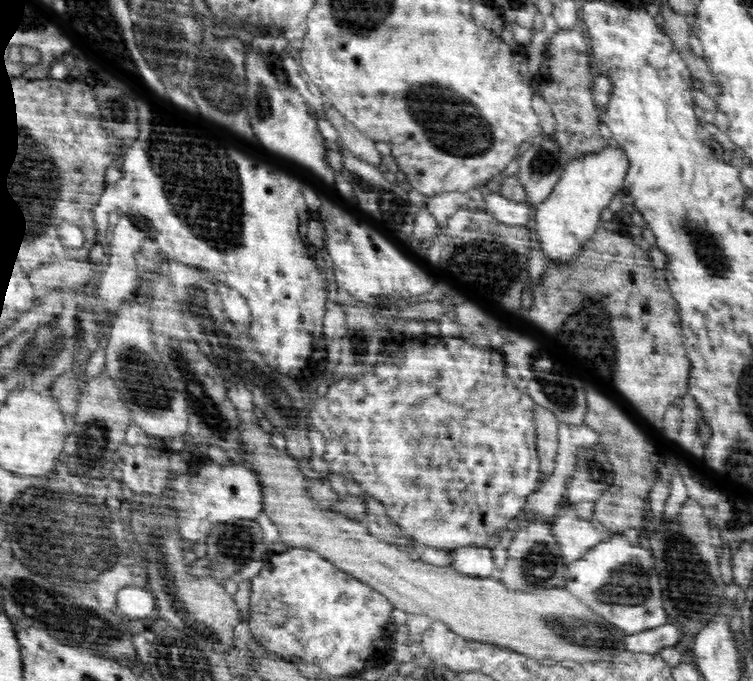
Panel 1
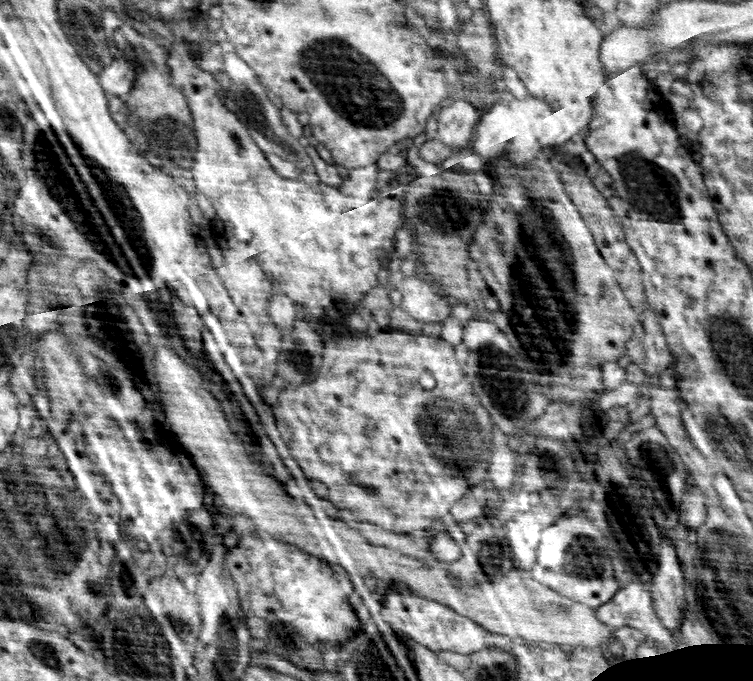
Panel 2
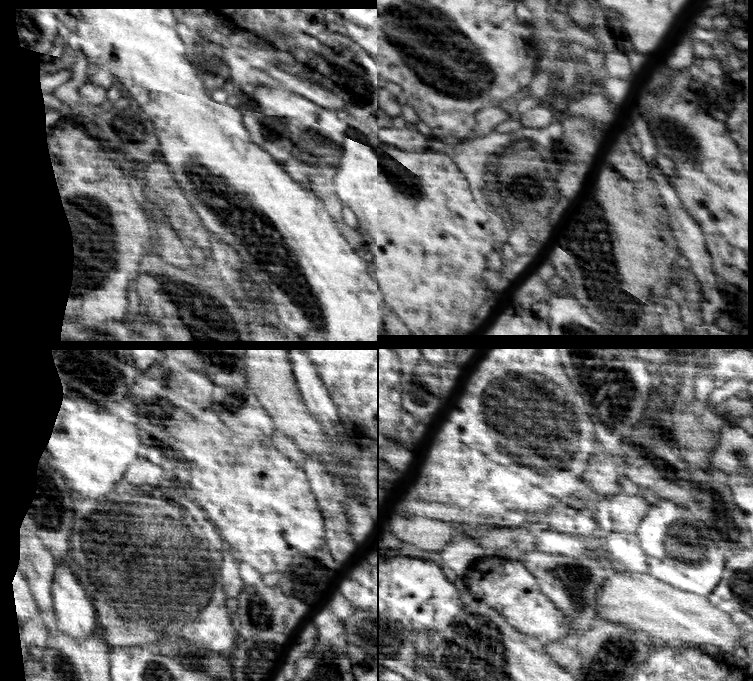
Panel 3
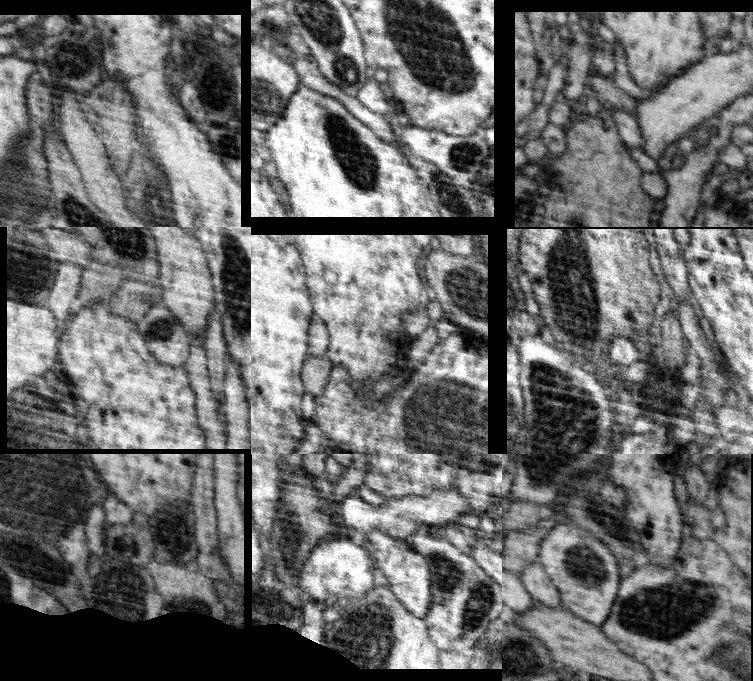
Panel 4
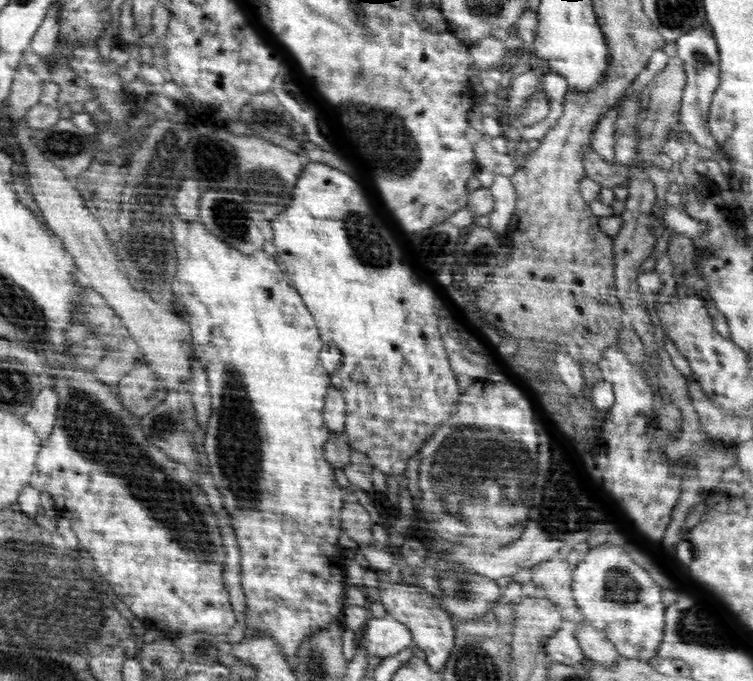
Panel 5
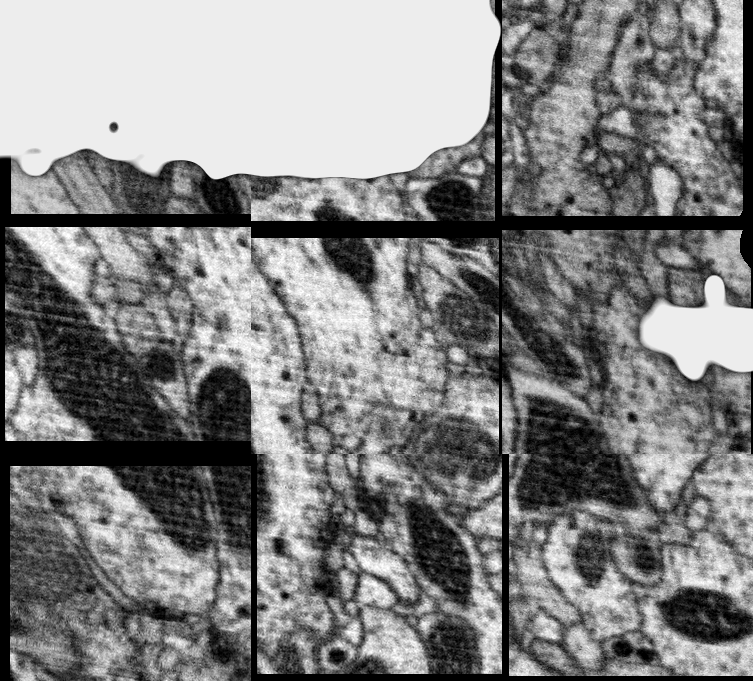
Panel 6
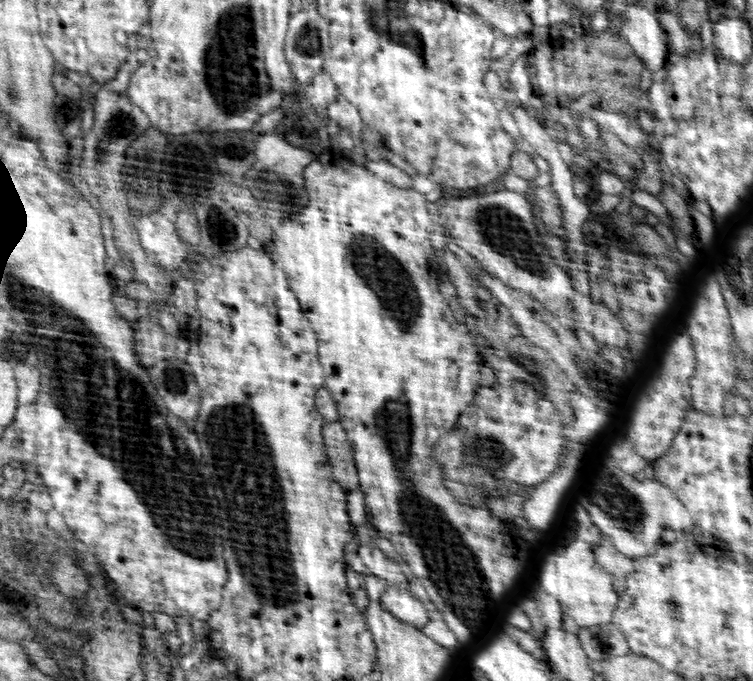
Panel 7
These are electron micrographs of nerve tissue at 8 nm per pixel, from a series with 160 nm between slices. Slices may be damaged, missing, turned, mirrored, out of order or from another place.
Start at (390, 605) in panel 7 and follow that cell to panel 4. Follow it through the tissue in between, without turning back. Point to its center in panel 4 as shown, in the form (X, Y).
(337, 568)

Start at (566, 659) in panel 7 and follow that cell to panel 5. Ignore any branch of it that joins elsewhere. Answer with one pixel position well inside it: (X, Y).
(597, 649)

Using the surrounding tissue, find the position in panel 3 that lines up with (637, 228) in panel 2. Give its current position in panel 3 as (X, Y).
(676, 185)

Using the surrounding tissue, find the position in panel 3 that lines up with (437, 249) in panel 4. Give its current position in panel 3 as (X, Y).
(512, 241)

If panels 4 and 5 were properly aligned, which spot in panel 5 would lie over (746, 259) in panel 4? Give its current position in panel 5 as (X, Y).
(707, 300)

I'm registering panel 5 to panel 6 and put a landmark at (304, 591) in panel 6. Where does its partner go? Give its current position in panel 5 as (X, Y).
(329, 629)

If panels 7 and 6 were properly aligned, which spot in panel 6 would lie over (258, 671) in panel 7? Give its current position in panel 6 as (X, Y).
(246, 668)

